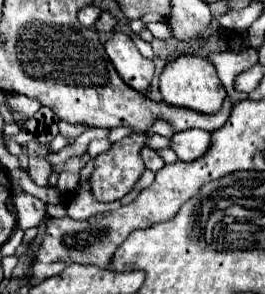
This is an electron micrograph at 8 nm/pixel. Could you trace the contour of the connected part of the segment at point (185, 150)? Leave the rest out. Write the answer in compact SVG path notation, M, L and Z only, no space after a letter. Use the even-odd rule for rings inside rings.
M187 129L179 131L171 137L171 149L179 155L181 161L193 161L207 153L211 147L211 133L203 129Z

